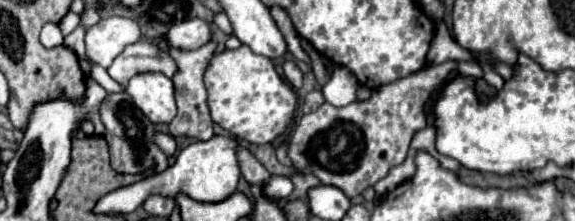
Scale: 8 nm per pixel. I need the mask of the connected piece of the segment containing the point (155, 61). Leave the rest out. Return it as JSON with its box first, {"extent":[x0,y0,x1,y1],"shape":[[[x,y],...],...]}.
{"extent":[107,41,177,87],"shape":[[[137,41],[129,45],[107,67],[109,77],[117,81],[121,87],[125,87],[135,73],[143,73],[143,71],[159,71],[159,73],[165,73],[167,77],[173,77],[173,73],[177,71],[177,65],[173,65],[173,59],[161,53],[161,49],[157,49],[157,45],[153,45],[151,41]]]}

